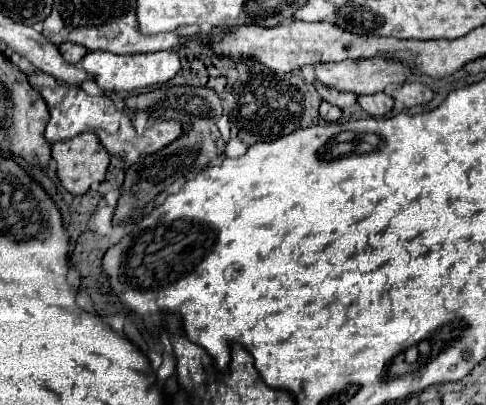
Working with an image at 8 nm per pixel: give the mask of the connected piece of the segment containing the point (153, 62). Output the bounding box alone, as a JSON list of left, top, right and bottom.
[81,51,181,93]

